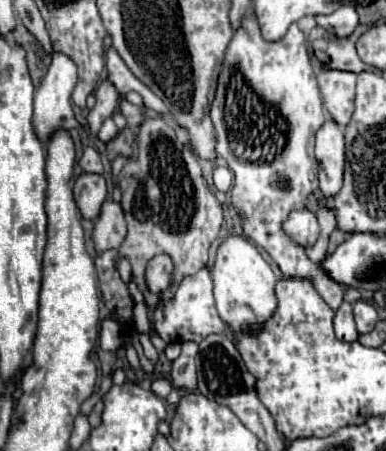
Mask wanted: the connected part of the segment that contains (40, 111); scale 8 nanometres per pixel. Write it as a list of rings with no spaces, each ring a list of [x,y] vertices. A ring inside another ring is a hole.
[[[53,52],[53,62],[47,70],[47,76],[43,78],[39,90],[35,92],[35,132],[37,136],[45,142],[51,132],[59,128],[79,128],[81,124],[75,120],[73,108],[71,108],[71,92],[77,84],[77,66],[75,62],[63,54],[63,52]]]

